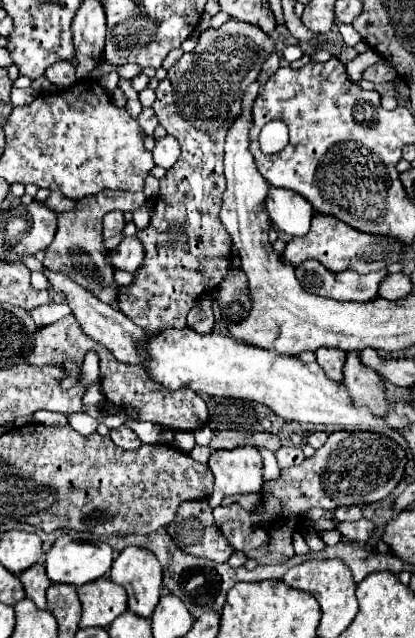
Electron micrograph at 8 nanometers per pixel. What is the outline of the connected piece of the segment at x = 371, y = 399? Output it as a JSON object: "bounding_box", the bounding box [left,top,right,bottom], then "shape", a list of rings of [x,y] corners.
{"bounding_box":[340,352,388,414],"shape":[[[356,352],[348,354],[348,362],[344,364],[344,382],[340,382],[348,394],[352,394],[352,402],[356,406],[372,406],[376,414],[384,414],[384,402],[388,402],[384,380],[370,368],[366,368]]]}

